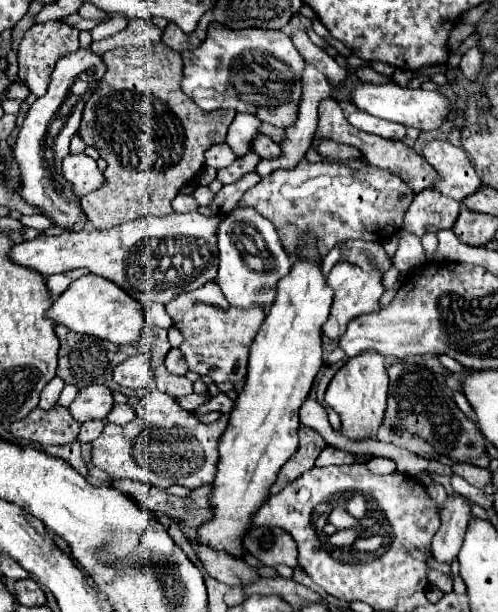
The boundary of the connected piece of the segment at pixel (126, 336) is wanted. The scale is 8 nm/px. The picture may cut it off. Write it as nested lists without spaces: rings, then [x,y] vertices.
[[[85,274],[73,280],[73,284],[69,284],[69,288],[53,302],[47,316],[55,324],[63,324],[73,332],[111,340],[117,346],[135,342],[145,326],[143,306],[129,294],[125,294],[121,288],[117,288],[117,284],[97,274]]]

